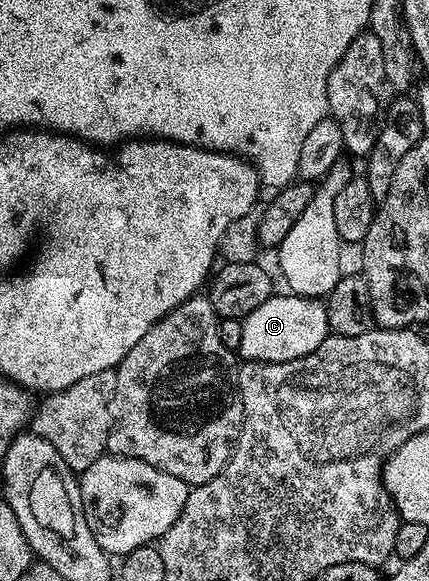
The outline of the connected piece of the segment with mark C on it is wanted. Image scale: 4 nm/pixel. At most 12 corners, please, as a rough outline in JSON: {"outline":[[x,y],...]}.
{"outline":[[274,293],[241,324],[247,362],[299,360],[331,331],[320,298]]}

